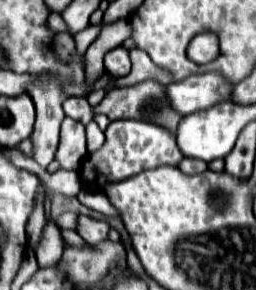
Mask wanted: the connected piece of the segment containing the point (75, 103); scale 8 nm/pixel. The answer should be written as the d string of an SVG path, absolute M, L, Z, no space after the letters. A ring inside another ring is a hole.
M68 97L68 99L64 101L64 113L66 113L70 119L76 119L76 121L80 121L80 123L84 123L84 125L88 125L88 123L92 121L92 117L94 117L92 107L90 107L90 103L86 101L86 97Z

